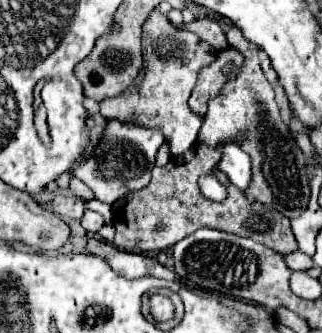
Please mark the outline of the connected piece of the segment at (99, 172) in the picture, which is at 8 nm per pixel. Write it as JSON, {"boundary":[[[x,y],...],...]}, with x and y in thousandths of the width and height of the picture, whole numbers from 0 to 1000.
{"boundary":[[[342,363],[323,393],[323,417],[298,435],[286,471],[248,489],[224,520],[261,544],[317,610],[360,610],[410,574],[435,574],[466,550],[466,520],[478,508],[484,453],[509,429],[509,411],[484,387],[435,387],[429,375],[373,375],[373,363]]]}

